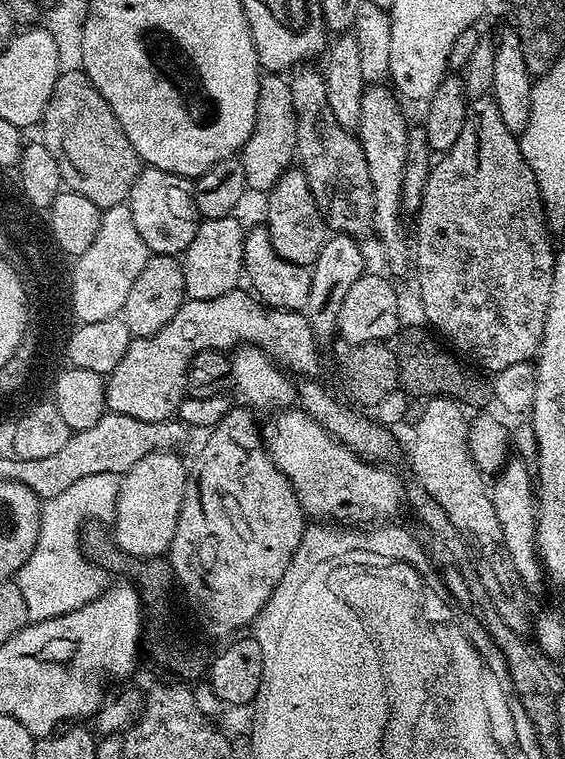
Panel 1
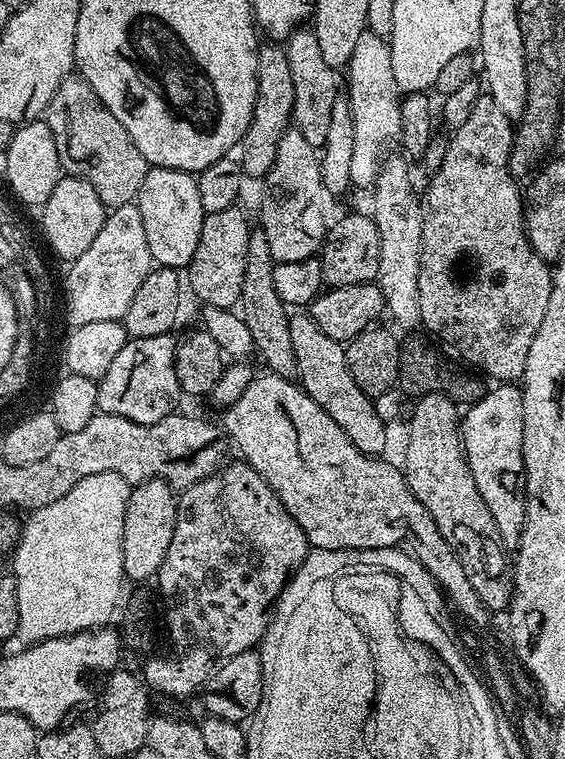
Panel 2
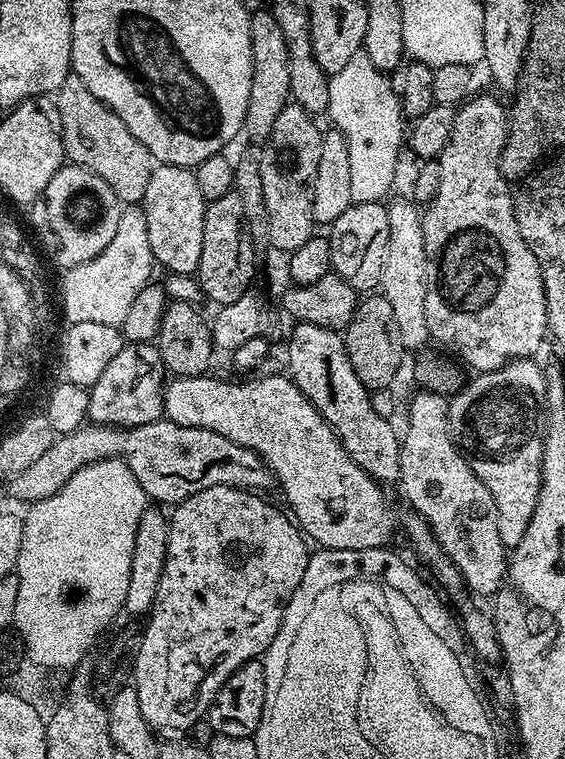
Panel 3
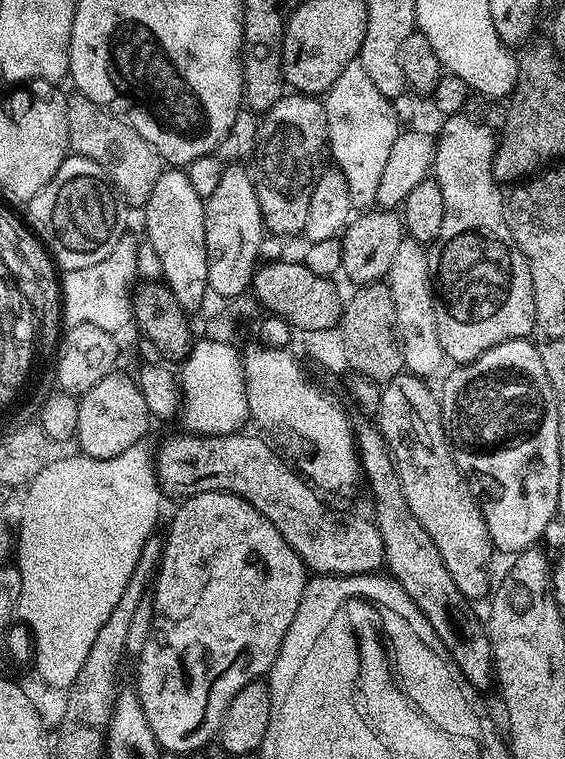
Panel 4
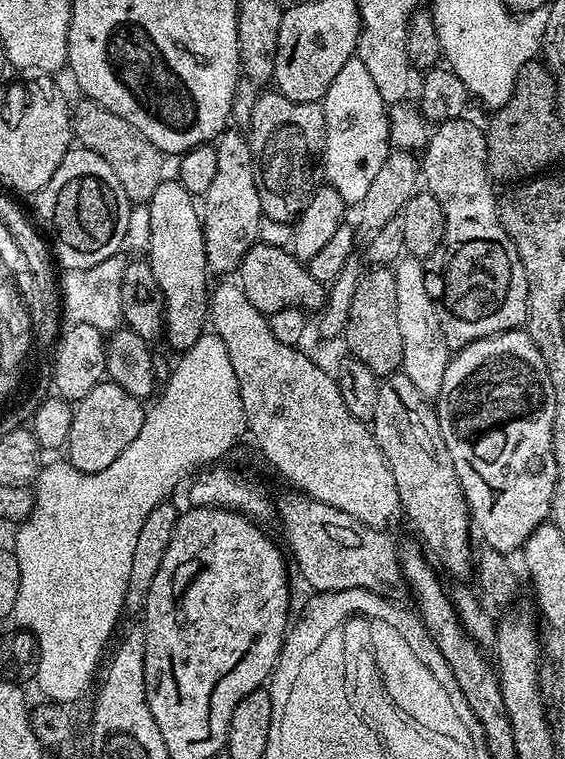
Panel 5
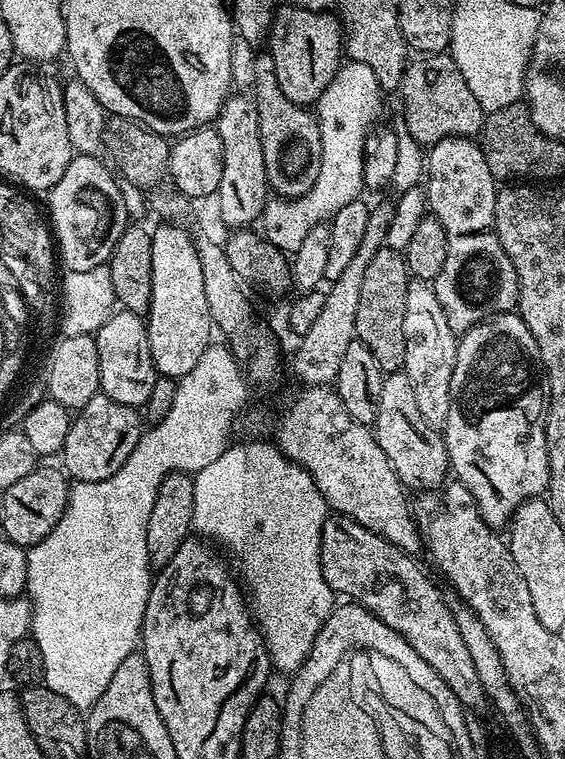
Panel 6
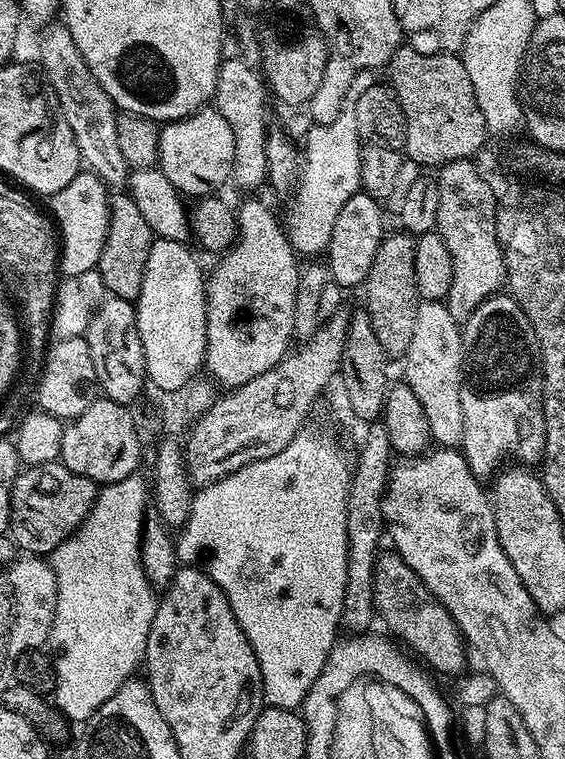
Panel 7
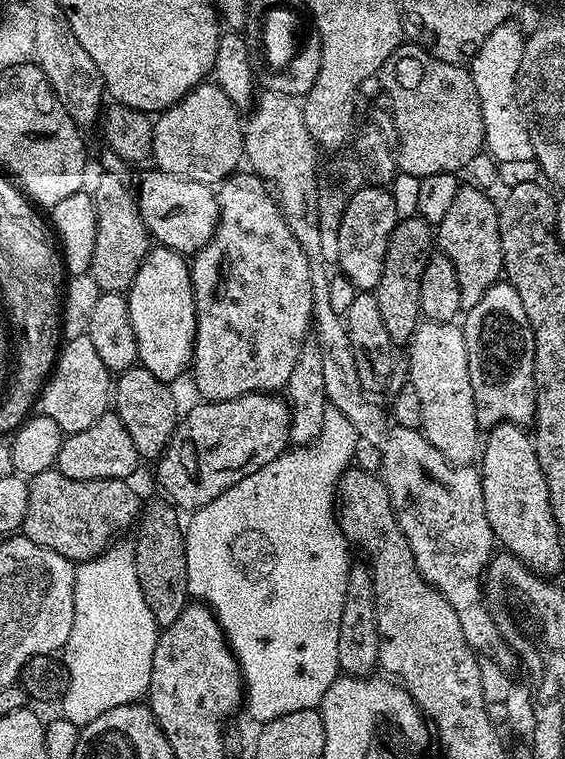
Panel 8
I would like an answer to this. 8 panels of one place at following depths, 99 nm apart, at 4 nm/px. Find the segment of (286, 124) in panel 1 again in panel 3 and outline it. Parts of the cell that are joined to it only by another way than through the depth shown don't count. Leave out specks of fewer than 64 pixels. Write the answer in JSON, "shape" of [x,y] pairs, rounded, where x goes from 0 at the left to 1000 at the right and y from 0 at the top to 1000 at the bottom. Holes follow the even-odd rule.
{"shape":[[[448,14],[444,17],[442,55],[446,57],[446,107],[442,108],[442,134],[435,140],[435,155],[428,170],[430,178],[446,184],[473,186],[478,171],[492,150],[513,134],[513,87],[506,50],[499,50],[499,34],[481,22],[480,14]]]}

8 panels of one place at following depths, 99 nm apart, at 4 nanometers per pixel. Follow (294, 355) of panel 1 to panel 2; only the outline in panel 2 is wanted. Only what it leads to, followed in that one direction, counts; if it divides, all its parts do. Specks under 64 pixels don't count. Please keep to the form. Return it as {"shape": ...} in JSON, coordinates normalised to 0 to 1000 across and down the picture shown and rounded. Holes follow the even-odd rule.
{"shape":[[[545,414],[519,415],[512,435],[529,480],[529,509],[552,522],[570,540],[577,540],[577,544],[591,551],[634,593],[651,601],[671,602],[687,585],[688,560],[676,551],[669,551],[664,531],[627,503],[627,493],[619,493],[619,482],[612,477],[611,455],[584,445],[584,440],[570,440],[570,435],[563,435],[563,430]],[[280,440],[273,445],[228,445],[216,456],[195,487],[172,505],[172,539],[188,545],[230,551],[230,556],[271,559],[313,542],[312,522],[320,520],[312,502],[308,477],[312,476],[313,444],[304,440]]]}

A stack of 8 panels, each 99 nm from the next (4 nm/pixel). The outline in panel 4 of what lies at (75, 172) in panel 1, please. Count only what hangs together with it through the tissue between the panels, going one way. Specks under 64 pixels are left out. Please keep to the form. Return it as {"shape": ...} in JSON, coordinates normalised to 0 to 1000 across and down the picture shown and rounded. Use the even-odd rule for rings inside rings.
{"shape":[[[140,124],[120,126],[117,166],[122,196],[173,217],[221,270],[227,267],[241,277],[253,275],[265,261],[265,250],[273,250],[273,240],[280,240],[283,231],[294,225],[294,212],[283,207],[280,198],[273,198],[273,192],[265,192],[244,171],[227,165],[225,158]]]}

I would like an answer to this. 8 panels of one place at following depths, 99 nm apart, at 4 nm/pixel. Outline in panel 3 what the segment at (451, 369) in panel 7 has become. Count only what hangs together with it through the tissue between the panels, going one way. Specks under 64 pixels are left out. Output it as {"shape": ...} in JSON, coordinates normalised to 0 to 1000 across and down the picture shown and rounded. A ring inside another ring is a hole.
{"shape":[[[727,262],[701,264],[685,270],[690,287],[690,319],[683,324],[683,345],[676,345],[671,383],[697,408],[704,441],[717,460],[743,457],[759,449],[754,430],[754,319],[747,308],[747,279]]]}

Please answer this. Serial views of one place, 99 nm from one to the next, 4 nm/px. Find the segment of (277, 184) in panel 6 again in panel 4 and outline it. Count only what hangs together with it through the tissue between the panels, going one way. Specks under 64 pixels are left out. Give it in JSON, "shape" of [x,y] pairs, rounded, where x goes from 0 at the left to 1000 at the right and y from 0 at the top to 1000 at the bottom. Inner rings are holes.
{"shape":[[[504,124],[496,133],[465,149],[458,159],[458,179],[453,183],[453,227],[450,225],[450,241],[457,271],[464,277],[469,302],[488,311],[531,311],[542,298],[542,290],[549,282],[550,256],[556,253],[558,240],[570,225],[570,217],[577,211],[581,195],[581,162],[577,161],[577,145],[572,136],[558,126],[543,124]]]}

